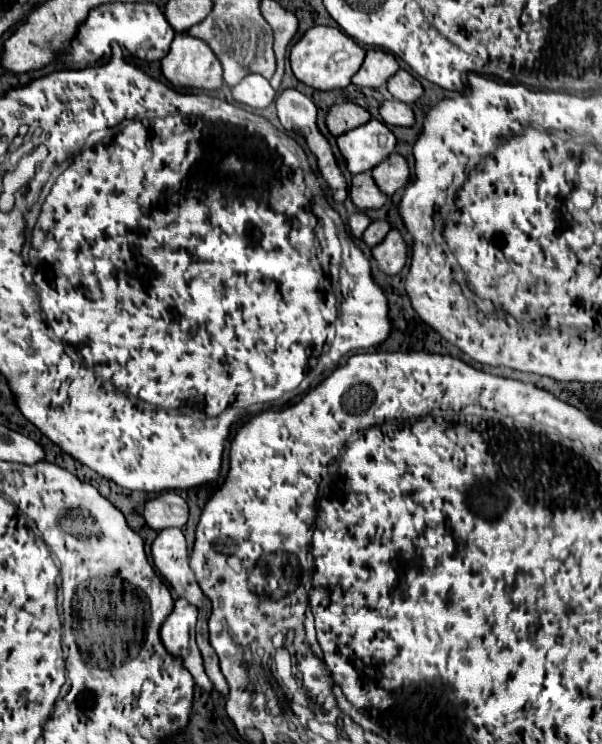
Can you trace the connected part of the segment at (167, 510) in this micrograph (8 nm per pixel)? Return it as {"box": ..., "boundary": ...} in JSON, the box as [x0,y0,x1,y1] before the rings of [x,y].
{"box":[144,494,188,530],"boundary":[[[162,494],[154,500],[148,500],[144,506],[144,520],[152,530],[164,528],[182,528],[188,522],[188,504],[178,494]]]}

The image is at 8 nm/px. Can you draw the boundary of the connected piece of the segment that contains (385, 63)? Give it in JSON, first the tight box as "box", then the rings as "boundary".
{"box":[352,48,400,88],"boundary":[[[370,48],[366,52],[366,60],[362,68],[354,74],[352,84],[356,86],[368,86],[368,88],[380,88],[400,70],[396,58],[390,52]]]}

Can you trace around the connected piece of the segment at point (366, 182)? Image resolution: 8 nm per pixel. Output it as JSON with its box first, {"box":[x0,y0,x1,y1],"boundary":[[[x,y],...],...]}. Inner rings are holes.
{"box":[350,172,388,210],"boundary":[[[370,172],[356,174],[352,176],[352,186],[350,186],[350,198],[360,210],[368,208],[380,208],[386,204],[388,196],[376,186],[374,178]]]}

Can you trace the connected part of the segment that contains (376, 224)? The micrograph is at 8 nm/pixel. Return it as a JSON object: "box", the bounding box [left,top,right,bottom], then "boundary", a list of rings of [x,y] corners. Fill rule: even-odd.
{"box":[364,220,390,246],"boundary":[[[374,220],[374,222],[368,226],[368,230],[364,232],[364,242],[366,242],[368,246],[376,246],[376,244],[380,244],[380,242],[384,240],[384,236],[388,234],[388,230],[390,230],[388,220]]]}

